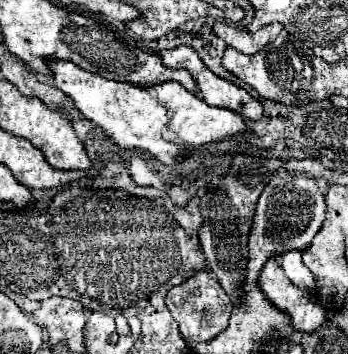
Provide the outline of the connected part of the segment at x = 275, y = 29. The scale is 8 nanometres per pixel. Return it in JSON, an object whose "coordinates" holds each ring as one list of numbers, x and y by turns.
{"coordinates":[[217,21,213,25,213,31,215,31,217,37,221,37,229,47,241,49,247,55,257,53,263,45,267,45,271,39,275,39,281,33,281,29,283,29,283,25,279,25,279,23,269,23,255,33,251,33,247,29,241,29,241,27,227,25,223,21]]}

